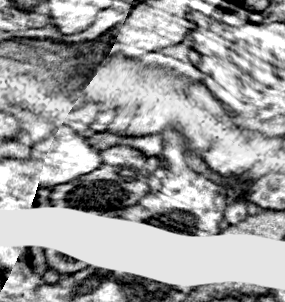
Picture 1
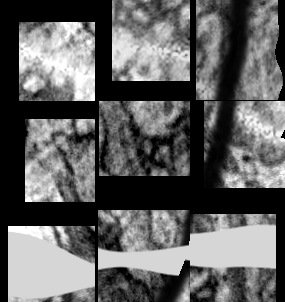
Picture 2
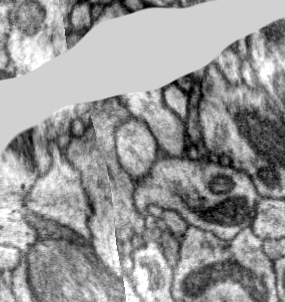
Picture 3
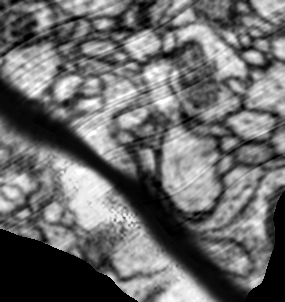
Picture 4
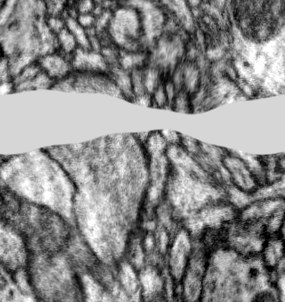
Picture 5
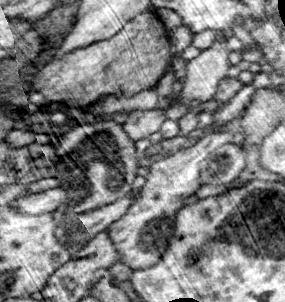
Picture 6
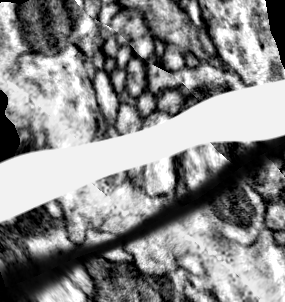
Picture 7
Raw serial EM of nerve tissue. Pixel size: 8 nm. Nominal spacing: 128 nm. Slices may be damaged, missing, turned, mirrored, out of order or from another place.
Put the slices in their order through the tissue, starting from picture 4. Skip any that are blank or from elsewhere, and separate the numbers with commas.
4, 5, 6, 3, 7, 1, 2

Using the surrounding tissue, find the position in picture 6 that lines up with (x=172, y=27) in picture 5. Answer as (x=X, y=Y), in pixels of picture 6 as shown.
(x=211, y=122)

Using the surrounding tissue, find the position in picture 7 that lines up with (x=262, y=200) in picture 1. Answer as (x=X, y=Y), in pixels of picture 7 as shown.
(x=152, y=37)

